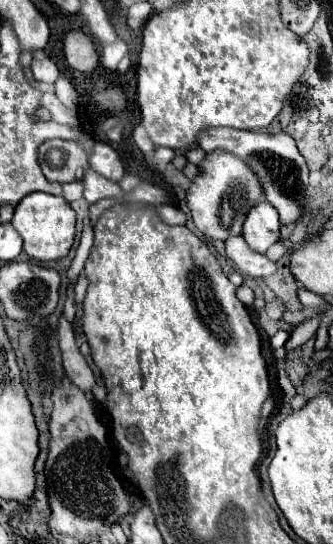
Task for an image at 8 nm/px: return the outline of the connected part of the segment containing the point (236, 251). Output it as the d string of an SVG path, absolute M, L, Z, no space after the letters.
M243 236L227 238L225 240L225 252L233 260L237 270L245 276L267 278L267 276L273 276L277 272L277 264L271 262L265 254L251 250Z

